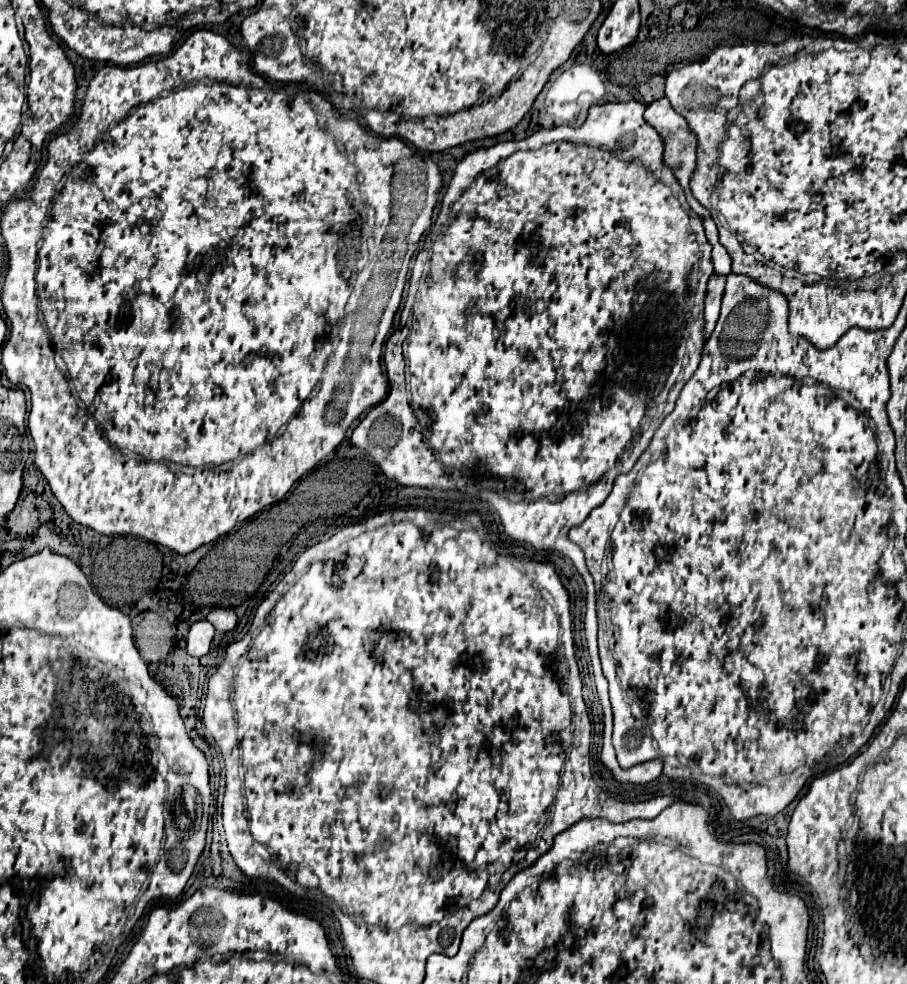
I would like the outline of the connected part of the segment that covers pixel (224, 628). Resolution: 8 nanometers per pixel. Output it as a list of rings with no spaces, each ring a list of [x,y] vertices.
[[[214,608],[206,618],[218,632],[230,632],[238,622],[236,612],[232,608]]]

